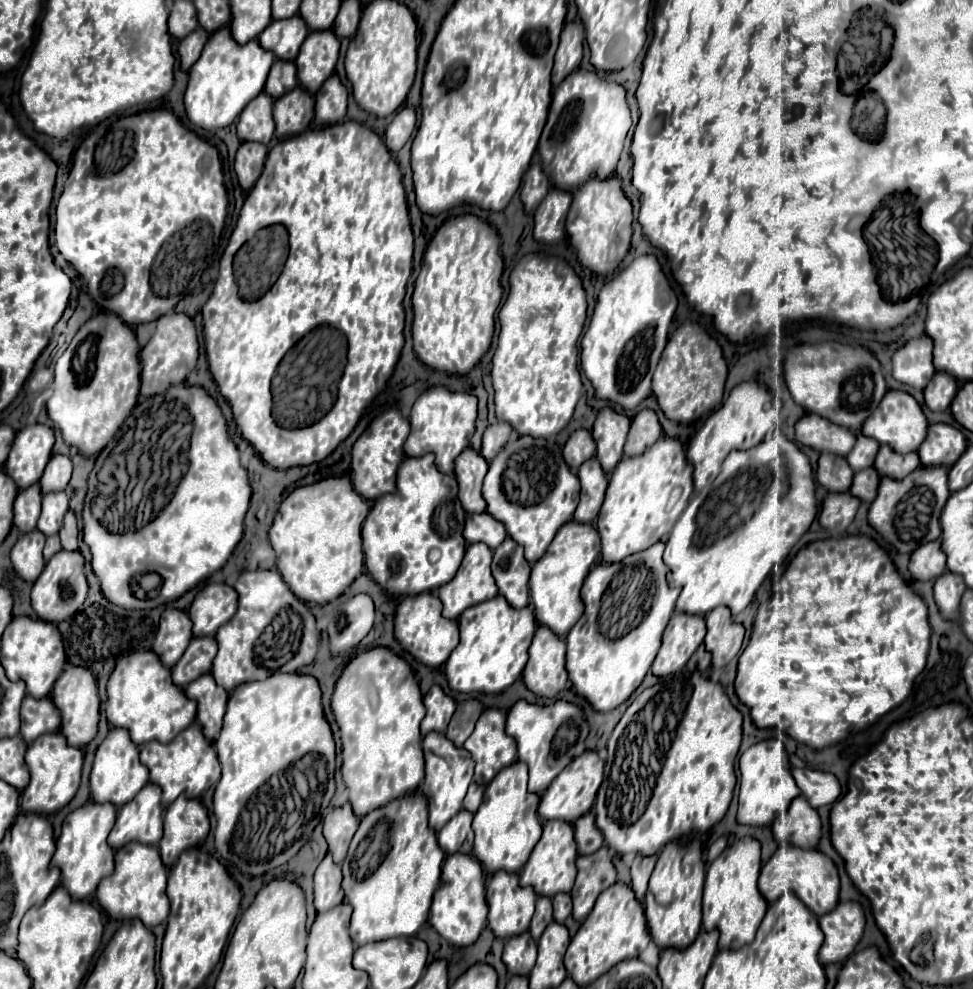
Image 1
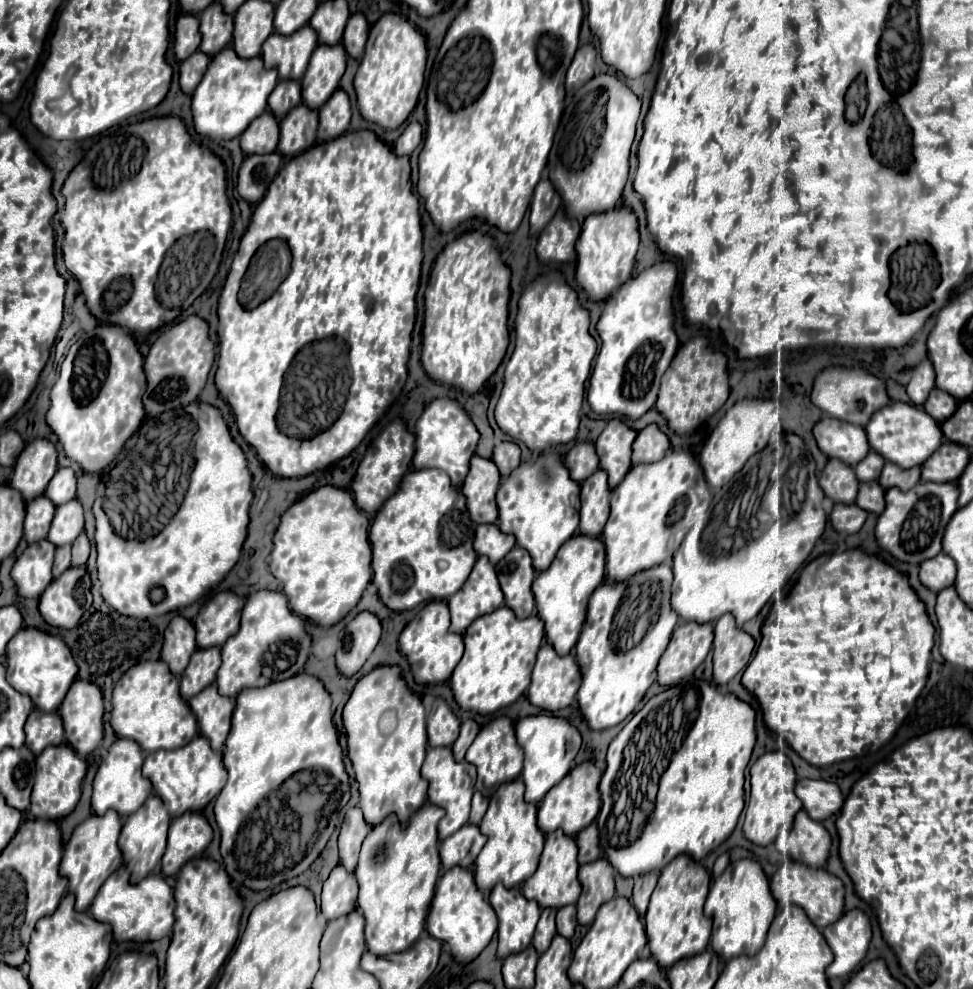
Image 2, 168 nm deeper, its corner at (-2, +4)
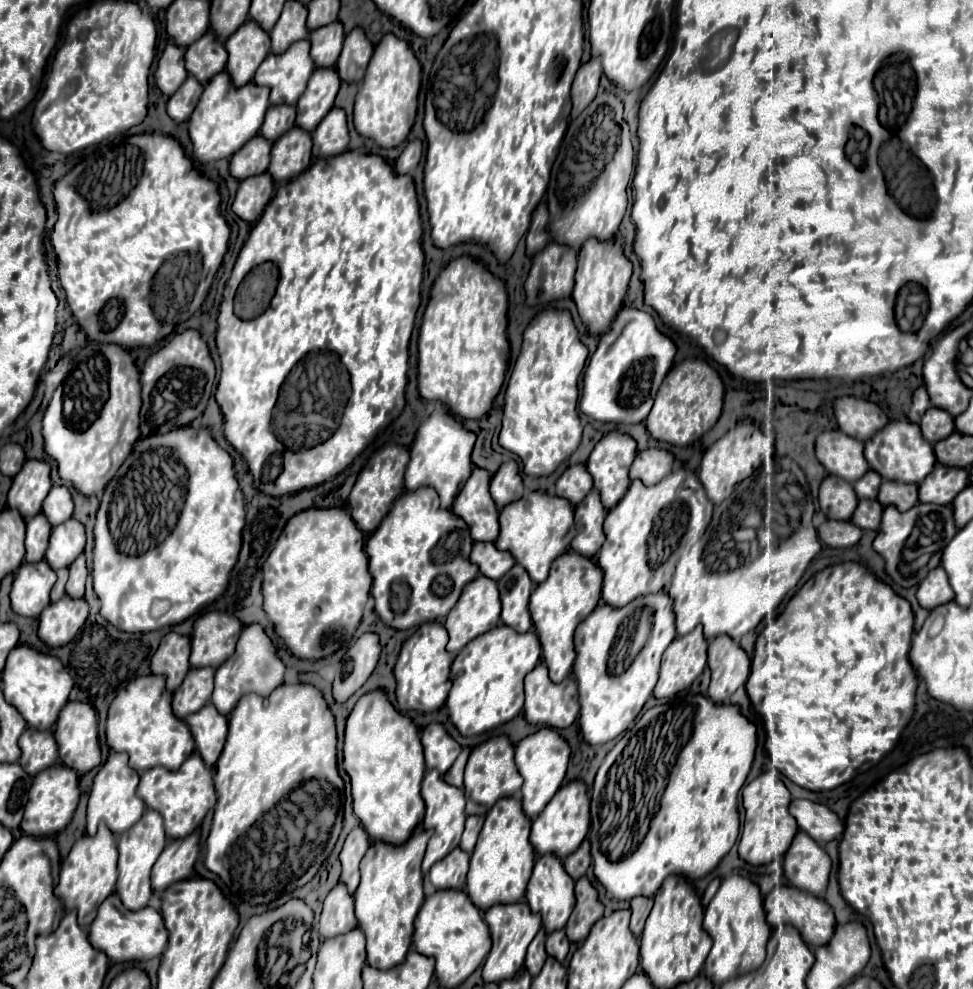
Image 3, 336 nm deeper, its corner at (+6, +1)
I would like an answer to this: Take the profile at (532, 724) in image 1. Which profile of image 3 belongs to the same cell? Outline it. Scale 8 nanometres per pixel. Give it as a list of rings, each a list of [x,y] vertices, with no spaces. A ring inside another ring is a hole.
[[[542,728],[542,730],[522,738],[514,746],[514,750],[516,750],[514,760],[516,760],[518,772],[524,778],[524,784],[520,788],[522,808],[524,808],[528,818],[536,818],[544,810],[544,806],[550,802],[550,798],[556,794],[556,790],[560,788],[560,784],[564,780],[568,760],[570,760],[570,746],[556,730]]]

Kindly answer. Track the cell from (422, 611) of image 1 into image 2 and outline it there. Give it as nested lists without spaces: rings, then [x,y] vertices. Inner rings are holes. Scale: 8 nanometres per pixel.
[[[432,601],[426,607],[422,607],[418,617],[412,623],[408,623],[408,627],[402,631],[400,651],[406,655],[416,683],[440,685],[452,677],[452,671],[462,659],[464,643],[460,635],[450,633],[450,611],[444,601]]]

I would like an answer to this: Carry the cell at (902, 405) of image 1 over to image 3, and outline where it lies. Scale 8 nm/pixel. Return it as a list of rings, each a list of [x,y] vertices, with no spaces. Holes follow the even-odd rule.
[[[910,420],[890,422],[884,432],[876,432],[872,440],[864,442],[864,456],[872,470],[876,470],[886,480],[902,480],[902,482],[922,482],[926,474],[936,464],[936,456],[932,452],[932,444],[920,436],[920,426]]]

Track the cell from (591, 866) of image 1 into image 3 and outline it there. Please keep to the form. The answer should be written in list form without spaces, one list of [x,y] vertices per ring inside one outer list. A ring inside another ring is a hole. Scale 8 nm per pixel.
[[[586,876],[576,880],[576,906],[566,924],[566,934],[572,942],[580,942],[588,936],[592,924],[602,918],[604,906],[598,900],[596,888],[590,884]]]

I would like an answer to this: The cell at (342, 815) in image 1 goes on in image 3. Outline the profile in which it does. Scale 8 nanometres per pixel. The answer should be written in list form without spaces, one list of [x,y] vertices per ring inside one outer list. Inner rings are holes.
[[[356,826],[350,830],[350,834],[344,840],[342,852],[340,852],[340,862],[342,862],[342,876],[340,880],[348,886],[348,892],[354,894],[358,880],[360,880],[360,872],[358,872],[358,864],[364,856],[364,852],[370,846],[370,836],[364,832],[362,826]]]

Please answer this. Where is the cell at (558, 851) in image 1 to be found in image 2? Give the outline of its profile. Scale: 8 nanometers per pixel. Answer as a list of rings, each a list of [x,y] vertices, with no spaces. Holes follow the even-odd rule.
[[[552,833],[552,837],[546,837],[544,851],[538,861],[536,873],[524,883],[522,891],[526,899],[536,901],[542,909],[562,909],[566,905],[572,905],[580,897],[580,883],[578,883],[578,861],[576,861],[576,841],[572,837],[564,837],[564,833]]]

